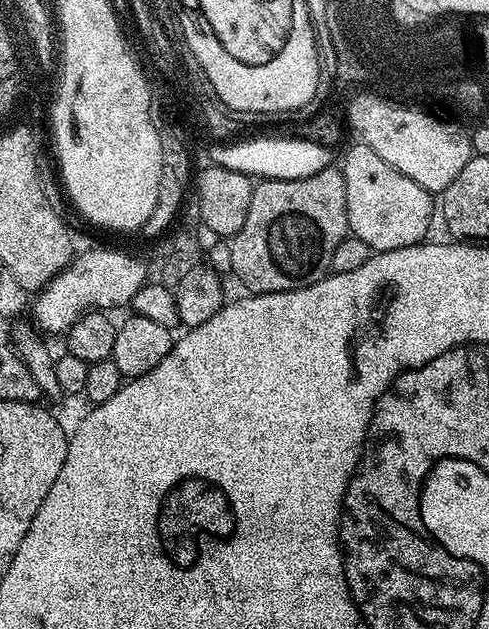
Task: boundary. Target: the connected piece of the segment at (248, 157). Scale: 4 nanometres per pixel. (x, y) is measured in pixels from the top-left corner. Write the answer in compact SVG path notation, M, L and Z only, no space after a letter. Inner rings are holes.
M253 137L250 141L213 144L211 164L247 173L253 179L289 181L314 175L333 164L333 150L327 145L303 141L301 137Z

